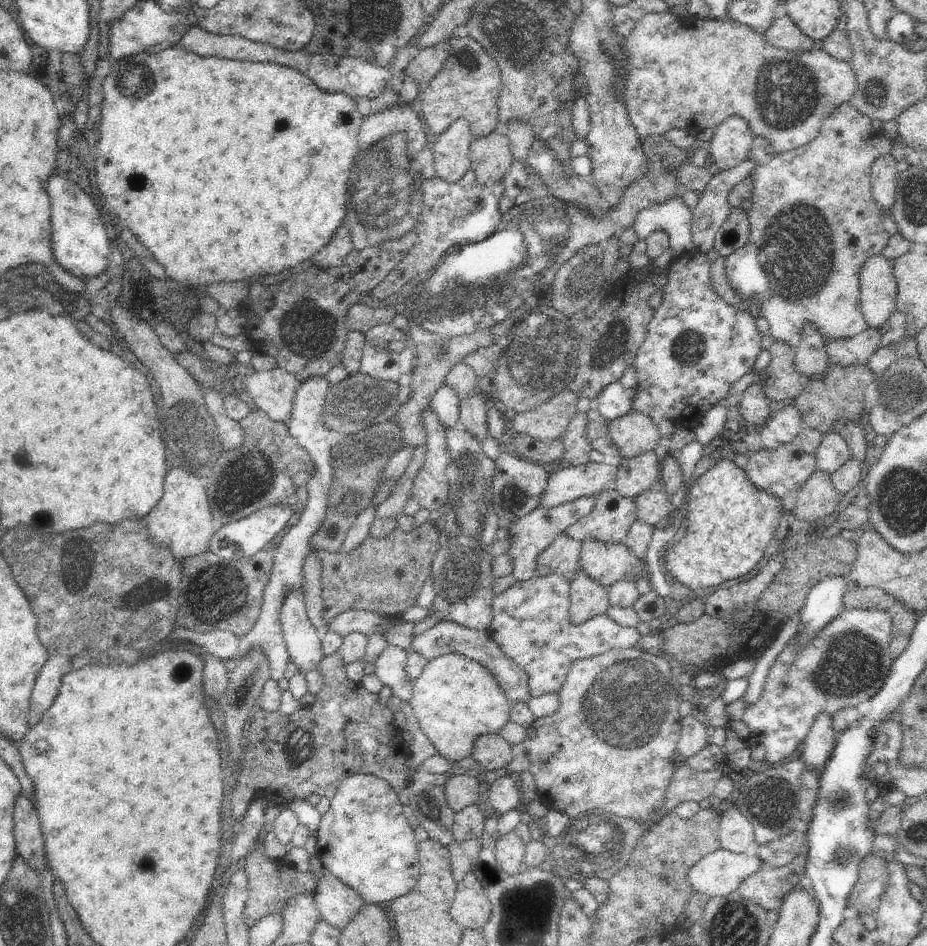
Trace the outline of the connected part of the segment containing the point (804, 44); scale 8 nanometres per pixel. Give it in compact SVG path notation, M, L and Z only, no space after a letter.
M783 12L772 22L772 26L764 32L764 40L775 48L792 50L823 49L823 41L810 40Z

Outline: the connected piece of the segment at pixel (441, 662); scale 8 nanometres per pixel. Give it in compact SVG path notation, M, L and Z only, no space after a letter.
M458 653L435 658L426 664L422 674L413 682L412 694L409 703L422 732L438 753L448 758L450 762L457 762L466 756L471 756L478 736L499 733L509 721L509 712L512 707L505 692L498 686L496 679L487 671L487 668Z

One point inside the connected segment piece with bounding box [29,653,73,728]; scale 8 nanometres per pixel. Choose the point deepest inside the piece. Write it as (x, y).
(47, 683)

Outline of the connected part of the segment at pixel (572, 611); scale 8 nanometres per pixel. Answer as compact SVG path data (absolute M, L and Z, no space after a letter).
M582 569L575 574L569 593L569 619L573 625L581 625L591 618L606 614L610 600L609 589L599 585Z

